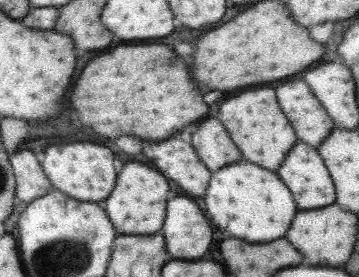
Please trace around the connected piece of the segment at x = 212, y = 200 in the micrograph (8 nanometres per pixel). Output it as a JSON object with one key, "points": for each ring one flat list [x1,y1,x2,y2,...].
{"points":[[247,161,231,163,215,171,209,179,203,205,209,221,213,221,219,229,251,243,265,243,285,237,285,231,289,229,293,215,297,213,291,193,279,181,279,177,273,171,265,171]]}

